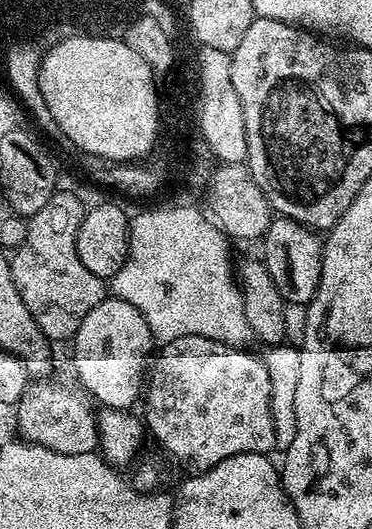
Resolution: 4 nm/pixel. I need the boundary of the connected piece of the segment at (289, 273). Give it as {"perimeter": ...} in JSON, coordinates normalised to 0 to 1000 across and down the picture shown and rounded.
{"perimeter":[[[739,410],[707,444],[702,465],[707,499],[712,509],[723,509],[723,524],[734,524],[734,539],[745,539],[745,554],[755,554],[755,561],[774,575],[833,573],[858,543],[868,499],[860,446],[839,431],[812,429],[798,418]]]}

